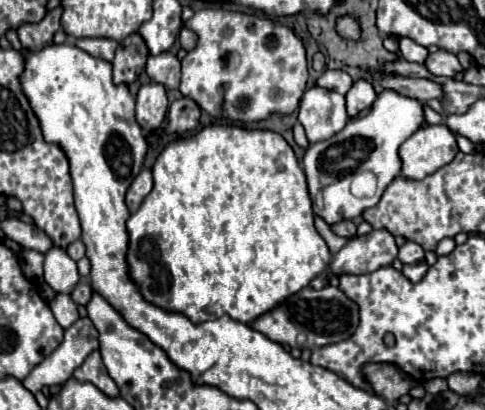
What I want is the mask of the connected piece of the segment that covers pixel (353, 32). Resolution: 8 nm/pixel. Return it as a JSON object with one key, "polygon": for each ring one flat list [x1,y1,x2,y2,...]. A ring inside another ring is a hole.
{"polygon":[[345,16,337,22,337,32,343,36,343,38,359,38,359,24,351,18,351,16]]}

